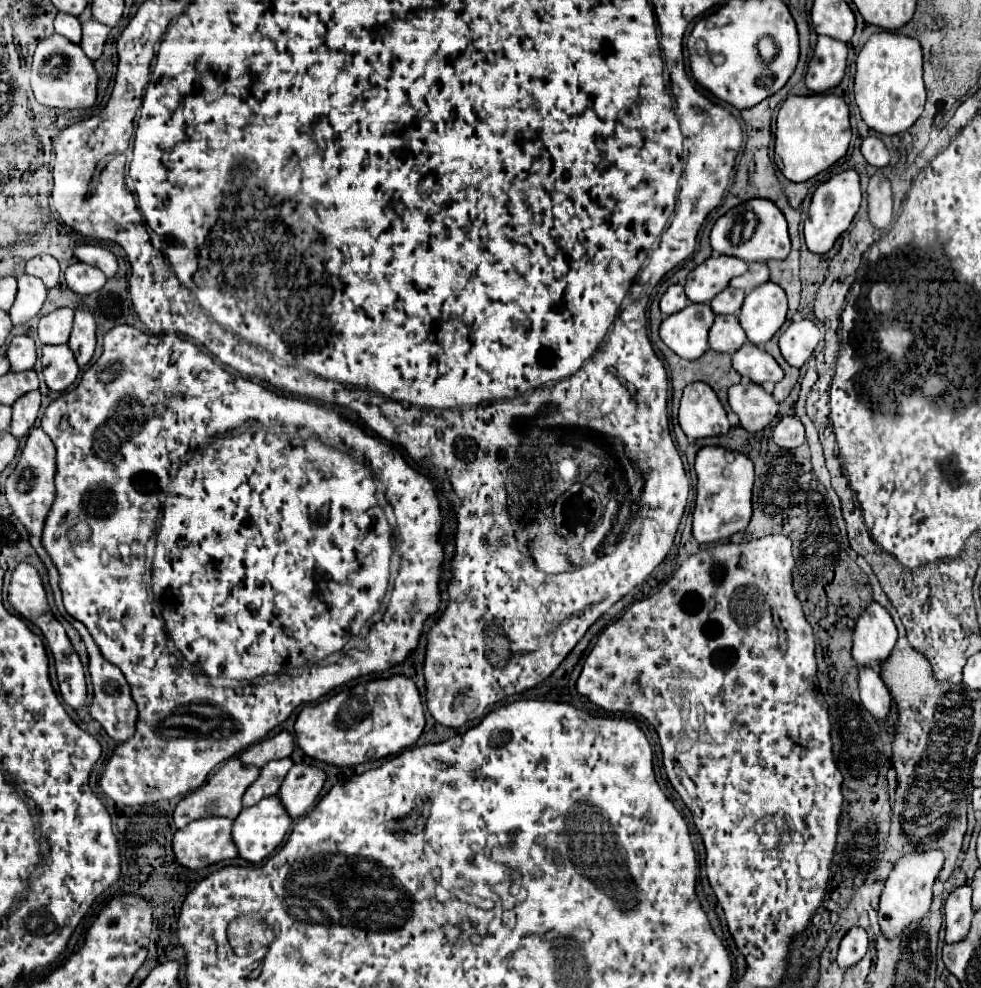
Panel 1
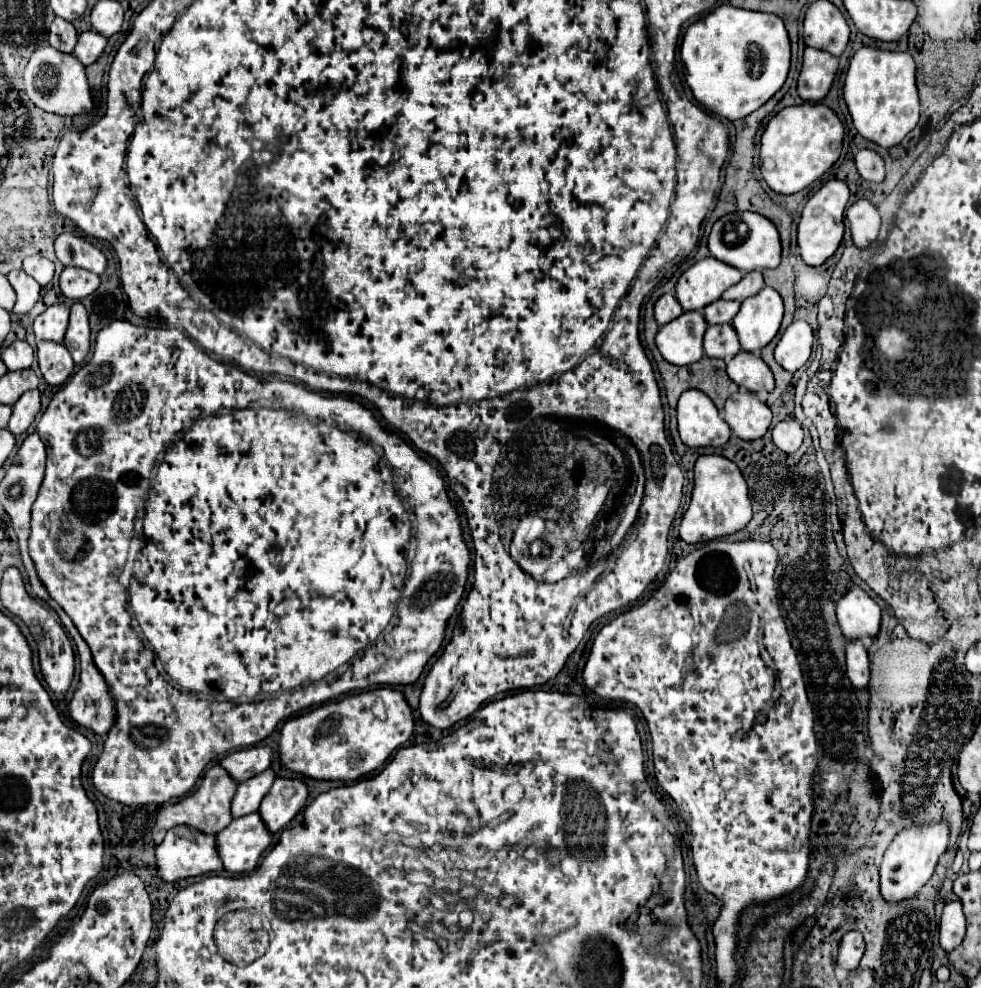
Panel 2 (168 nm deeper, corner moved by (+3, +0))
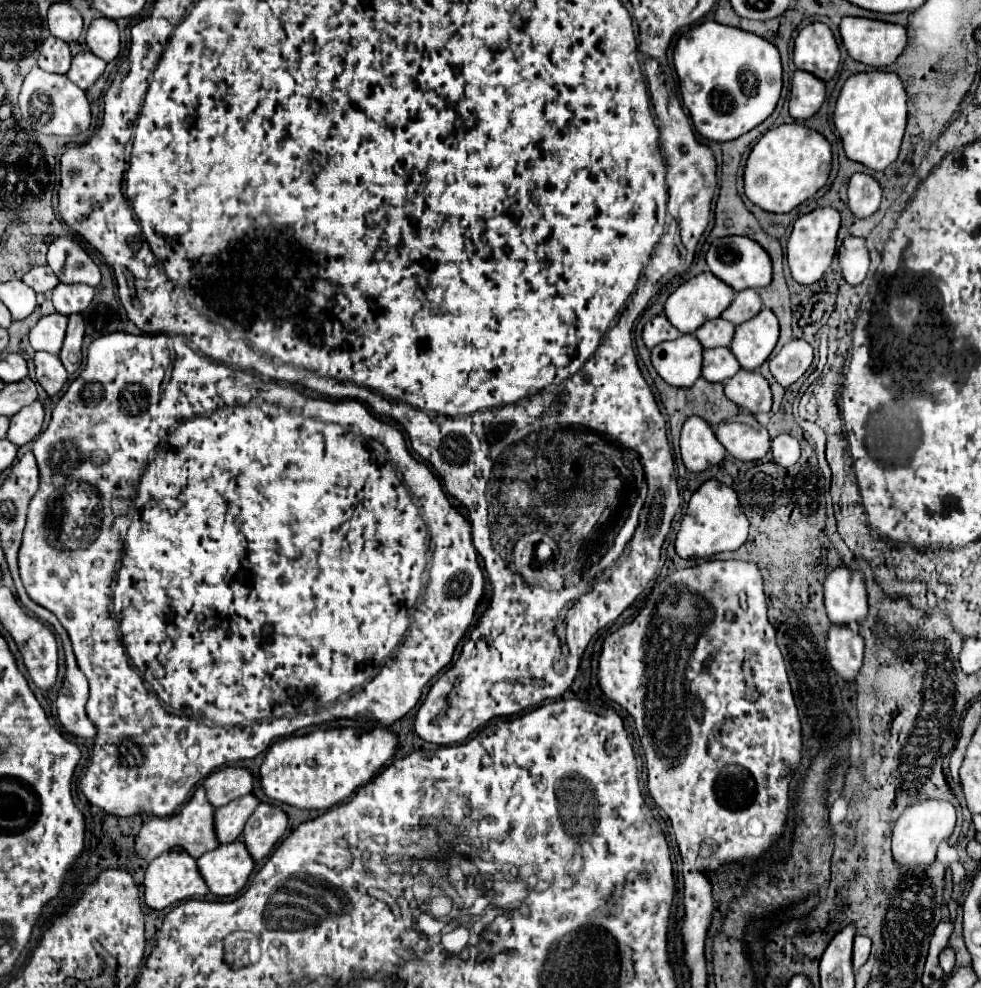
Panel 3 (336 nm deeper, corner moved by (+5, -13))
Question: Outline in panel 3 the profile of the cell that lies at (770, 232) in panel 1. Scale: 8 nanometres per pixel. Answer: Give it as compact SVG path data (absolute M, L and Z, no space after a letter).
M726 236L726 238L714 240L706 254L706 264L710 272L722 282L726 282L734 292L740 292L746 288L764 288L772 280L770 256L762 246L758 246L754 240L744 236Z

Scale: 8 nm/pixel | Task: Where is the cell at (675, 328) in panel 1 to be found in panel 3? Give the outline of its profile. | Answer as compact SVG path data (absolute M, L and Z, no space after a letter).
M682 334L678 340L654 346L652 366L670 386L692 386L700 378L702 346L696 336Z

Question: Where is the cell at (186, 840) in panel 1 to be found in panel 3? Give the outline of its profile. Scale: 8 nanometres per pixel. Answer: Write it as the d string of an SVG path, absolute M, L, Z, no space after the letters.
M182 850L164 852L156 860L152 860L148 864L148 868L146 868L144 902L152 910L164 910L164 908L168 908L168 906L172 906L176 902L184 902L184 900L190 900L190 898L202 898L206 894L208 894L208 888L202 882L196 860L192 856L188 856L186 852L182 852Z

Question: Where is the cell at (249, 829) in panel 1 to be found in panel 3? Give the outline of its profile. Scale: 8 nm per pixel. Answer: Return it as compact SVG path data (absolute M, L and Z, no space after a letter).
M240 840L220 844L216 850L200 856L196 864L208 890L220 898L238 894L254 870L254 860Z

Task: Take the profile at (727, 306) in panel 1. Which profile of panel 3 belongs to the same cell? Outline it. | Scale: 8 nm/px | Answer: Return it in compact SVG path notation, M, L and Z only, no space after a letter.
M716 318L700 326L700 330L694 336L700 340L702 348L718 348L718 346L730 346L734 330L736 326L732 322L726 322L724 318Z

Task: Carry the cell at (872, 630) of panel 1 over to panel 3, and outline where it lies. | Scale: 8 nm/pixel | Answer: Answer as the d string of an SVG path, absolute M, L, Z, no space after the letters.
M834 566L824 578L824 604L832 624L854 624L868 614L866 580L860 570Z

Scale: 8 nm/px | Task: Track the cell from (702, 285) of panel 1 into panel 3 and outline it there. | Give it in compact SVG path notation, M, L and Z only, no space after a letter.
M702 272L690 278L688 282L684 282L668 296L664 304L664 314L670 320L670 324L674 324L674 328L678 328L682 334L694 334L706 320L718 318L730 306L732 298L734 298L734 290L730 290L730 286L718 280L712 272Z

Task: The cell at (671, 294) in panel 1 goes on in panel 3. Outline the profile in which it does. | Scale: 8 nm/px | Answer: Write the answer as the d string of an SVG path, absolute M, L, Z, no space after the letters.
M658 314L656 318L648 320L646 326L644 326L644 332L642 332L642 338L644 338L644 344L652 350L654 346L658 346L660 342L666 342L666 340L676 340L680 336L680 332L668 322L668 318L664 314Z

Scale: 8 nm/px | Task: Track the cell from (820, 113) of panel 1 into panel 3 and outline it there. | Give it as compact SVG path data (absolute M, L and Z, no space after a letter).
M784 124L768 130L750 150L744 166L744 194L766 212L790 212L814 196L828 180L832 148L828 140L804 124Z

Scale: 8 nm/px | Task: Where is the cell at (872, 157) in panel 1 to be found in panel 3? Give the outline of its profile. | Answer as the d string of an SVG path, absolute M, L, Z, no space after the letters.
M854 174L848 182L848 206L856 218L872 216L882 200L880 184L868 174Z

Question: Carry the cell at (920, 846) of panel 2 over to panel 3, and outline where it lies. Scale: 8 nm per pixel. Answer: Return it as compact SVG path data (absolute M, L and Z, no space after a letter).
M936 798L914 802L896 820L894 836L892 836L894 860L898 864L910 866L910 868L926 868L928 864L934 862L938 844L952 834L954 824L956 824L956 810L954 810L952 802L936 800Z

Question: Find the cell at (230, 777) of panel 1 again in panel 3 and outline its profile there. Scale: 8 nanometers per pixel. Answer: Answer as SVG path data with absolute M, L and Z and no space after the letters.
M200 786L200 788L196 788L192 798L182 806L182 810L178 814L168 816L168 818L148 820L136 836L134 850L146 862L150 862L150 860L158 858L162 852L168 852L168 850L174 850L174 848L182 848L192 858L200 858L204 852L210 852L210 850L218 848L218 840L216 840L216 834L214 834L214 816L212 814L214 814L214 808L208 804L206 792Z

